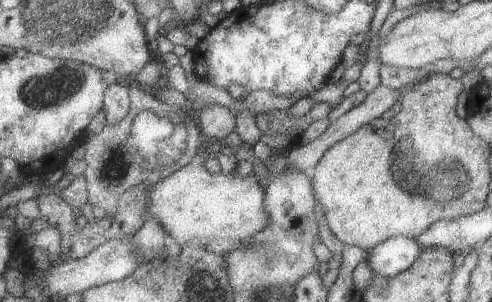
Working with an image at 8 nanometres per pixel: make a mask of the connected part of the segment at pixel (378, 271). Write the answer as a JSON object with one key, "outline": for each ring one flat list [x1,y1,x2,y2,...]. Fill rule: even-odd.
{"outline":[[394,236,368,250,369,256,365,259,374,276,396,277,408,269,423,250,414,238]]}

